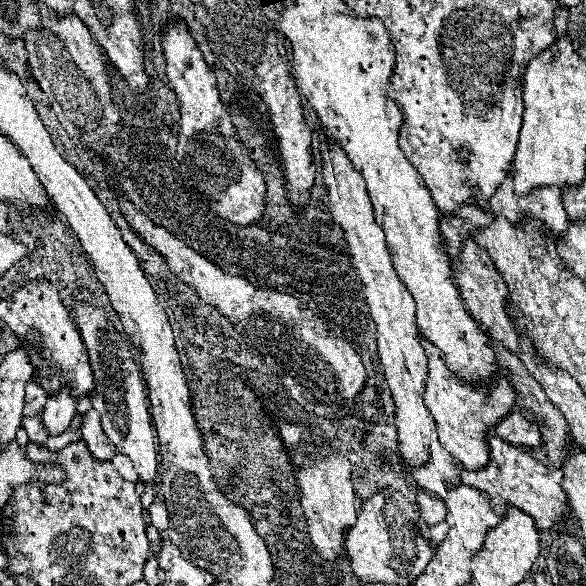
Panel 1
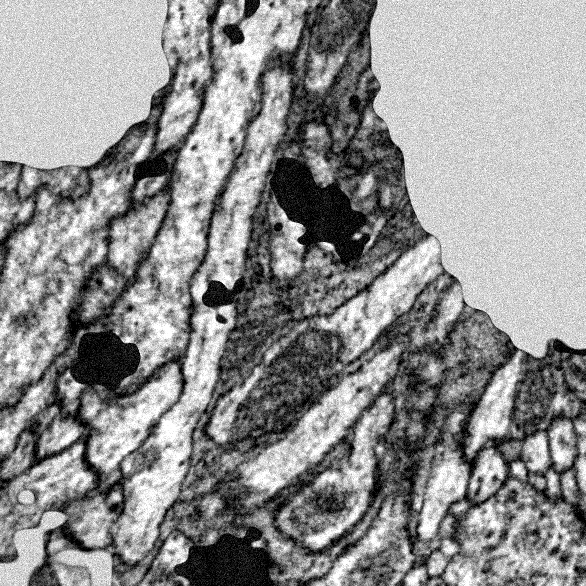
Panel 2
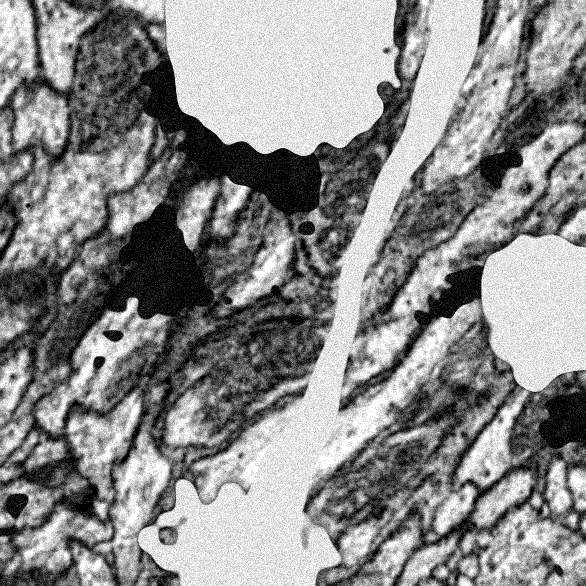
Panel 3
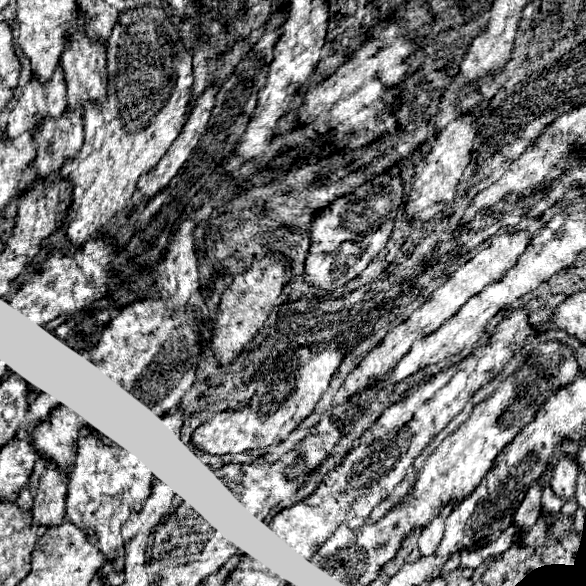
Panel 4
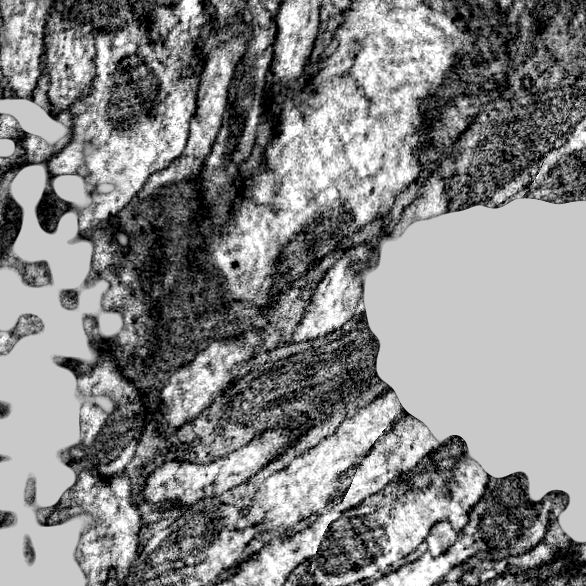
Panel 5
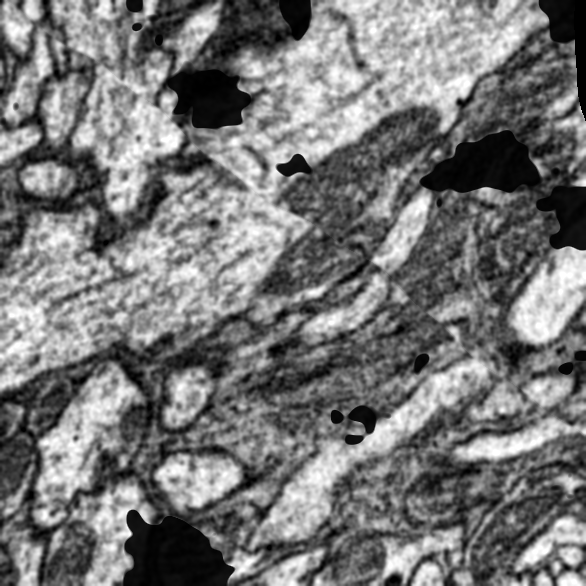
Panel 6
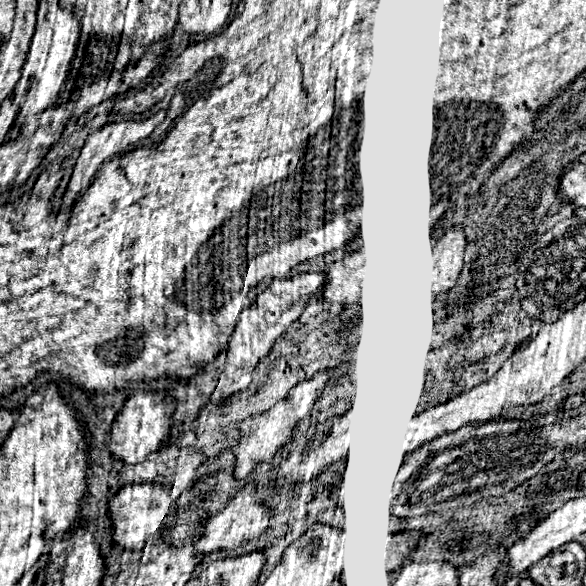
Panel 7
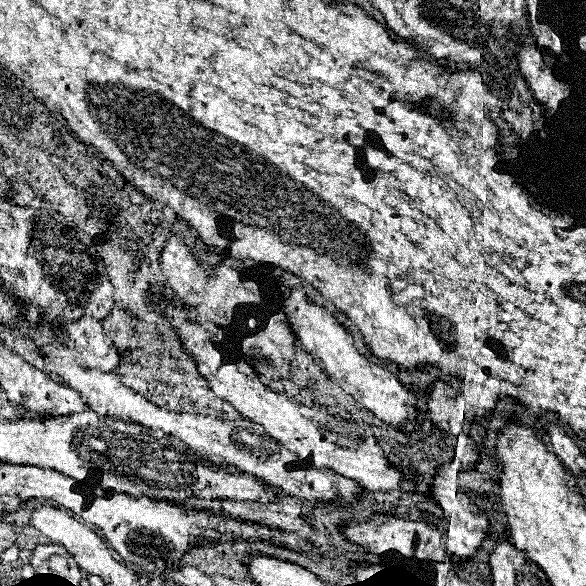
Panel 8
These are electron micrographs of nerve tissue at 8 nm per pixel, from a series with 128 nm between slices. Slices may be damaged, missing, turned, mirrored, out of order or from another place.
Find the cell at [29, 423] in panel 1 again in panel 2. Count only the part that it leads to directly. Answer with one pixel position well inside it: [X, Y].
[552, 477]

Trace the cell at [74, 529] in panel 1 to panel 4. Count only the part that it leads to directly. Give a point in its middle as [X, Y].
[550, 552]

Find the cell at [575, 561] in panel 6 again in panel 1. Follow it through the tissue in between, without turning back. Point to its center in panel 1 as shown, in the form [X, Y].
[58, 414]

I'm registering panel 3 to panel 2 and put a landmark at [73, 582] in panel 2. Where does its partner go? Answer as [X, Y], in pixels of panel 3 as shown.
[84, 565]

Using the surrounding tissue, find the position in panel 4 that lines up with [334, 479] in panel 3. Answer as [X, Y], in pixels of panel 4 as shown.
[319, 483]

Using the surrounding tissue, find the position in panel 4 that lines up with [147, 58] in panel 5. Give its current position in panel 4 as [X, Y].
[161, 23]

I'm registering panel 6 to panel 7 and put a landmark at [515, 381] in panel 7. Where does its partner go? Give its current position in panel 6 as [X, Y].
[492, 412]

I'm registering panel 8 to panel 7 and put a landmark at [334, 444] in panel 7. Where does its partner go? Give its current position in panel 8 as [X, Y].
[228, 444]

